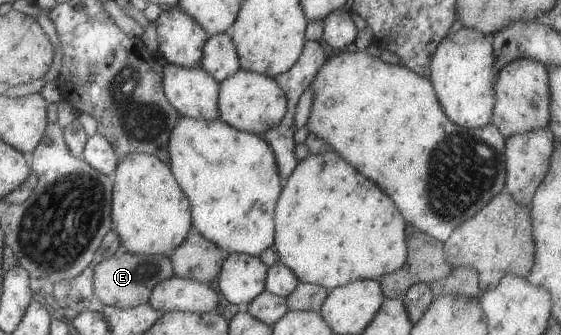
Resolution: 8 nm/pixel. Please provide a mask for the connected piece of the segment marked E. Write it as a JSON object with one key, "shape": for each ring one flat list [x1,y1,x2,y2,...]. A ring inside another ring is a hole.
{"shape":[[119,250,94,266,92,283,95,296,103,305,128,309,147,303,151,289,173,274,171,263,165,255,142,255]]}

